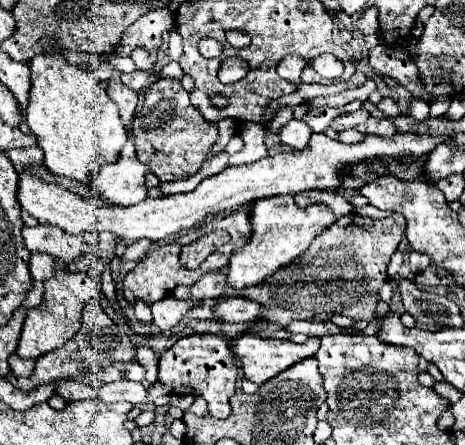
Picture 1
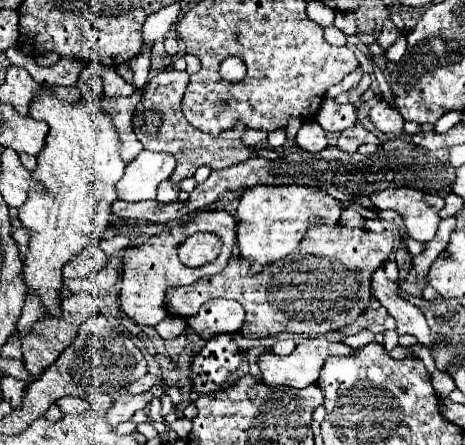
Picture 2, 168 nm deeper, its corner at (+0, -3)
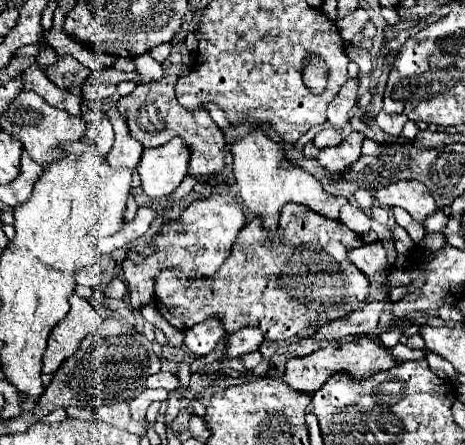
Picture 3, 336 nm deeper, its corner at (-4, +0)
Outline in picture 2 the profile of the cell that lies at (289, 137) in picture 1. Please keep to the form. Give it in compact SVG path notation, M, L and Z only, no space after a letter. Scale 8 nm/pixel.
M306 120L300 126L296 142L306 152L320 152L320 150L324 150L328 146L328 136L322 130L322 126L318 126L316 120Z

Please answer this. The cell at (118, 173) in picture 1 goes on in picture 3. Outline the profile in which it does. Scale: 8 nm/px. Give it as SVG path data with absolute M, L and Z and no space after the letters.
M172 139L166 145L144 149L138 163L142 193L150 199L168 197L186 177L188 159L190 151L182 139Z

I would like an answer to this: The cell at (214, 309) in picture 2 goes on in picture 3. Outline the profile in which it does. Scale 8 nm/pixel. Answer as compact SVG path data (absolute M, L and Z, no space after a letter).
M218 317L206 319L206 323L198 323L184 331L184 335L186 335L184 343L194 355L208 355L210 351L214 351L214 347L218 345L218 341L224 333L226 331L224 331L222 323L218 323Z

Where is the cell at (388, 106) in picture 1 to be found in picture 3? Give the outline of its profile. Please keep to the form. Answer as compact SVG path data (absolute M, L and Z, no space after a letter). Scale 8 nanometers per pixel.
M380 111L380 113L376 115L378 127L380 127L384 133L388 133L388 135L400 135L406 121L408 121L406 115L388 115L388 113L384 113L384 111Z

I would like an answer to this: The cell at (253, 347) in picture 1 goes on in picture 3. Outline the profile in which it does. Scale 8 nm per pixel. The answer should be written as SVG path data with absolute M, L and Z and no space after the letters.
M362 335L362 337L358 337L354 341L346 341L346 343L344 341L330 343L328 347L322 347L322 349L306 355L306 357L290 357L288 363L286 363L286 371L284 371L282 379L288 383L288 387L292 387L296 391L314 393L336 371L344 371L344 373L350 373L356 379L364 379L364 377L368 377L376 371L386 371L394 365L396 365L396 361L386 353L384 347L376 345L370 337Z

